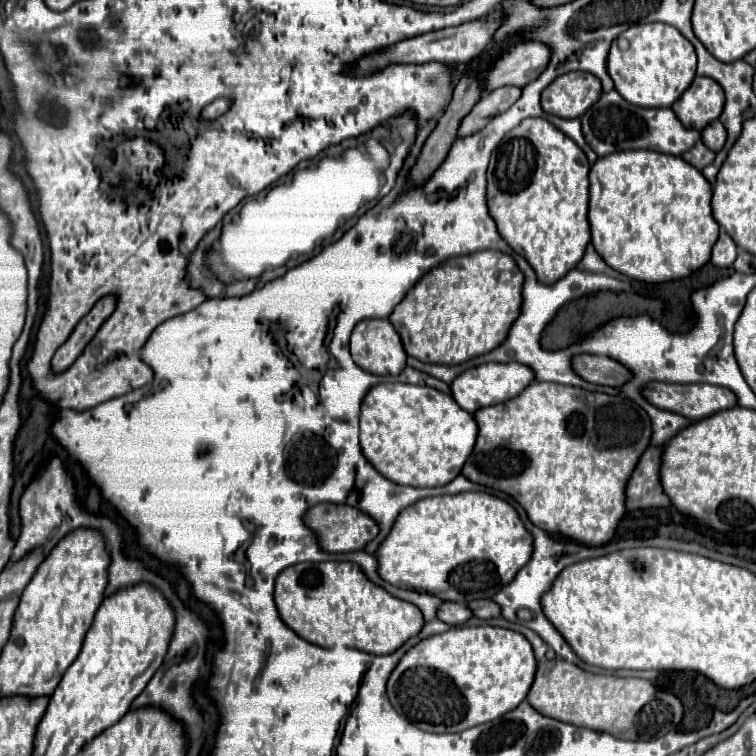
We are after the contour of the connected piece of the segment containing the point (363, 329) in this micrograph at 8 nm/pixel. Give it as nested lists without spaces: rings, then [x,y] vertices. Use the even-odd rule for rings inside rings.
[[[386,318],[358,322],[352,330],[350,354],[354,362],[370,374],[398,376],[406,366],[400,336]]]

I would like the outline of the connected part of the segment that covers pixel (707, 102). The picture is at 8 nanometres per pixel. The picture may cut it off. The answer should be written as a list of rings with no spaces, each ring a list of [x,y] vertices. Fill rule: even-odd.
[[[696,76],[690,88],[672,104],[676,118],[692,130],[702,130],[706,124],[716,120],[722,114],[724,106],[724,90],[718,82]]]

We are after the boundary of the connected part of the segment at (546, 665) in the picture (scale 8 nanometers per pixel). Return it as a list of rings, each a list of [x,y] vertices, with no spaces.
[[[560,658],[538,662],[528,702],[548,718],[608,732],[622,740],[654,740],[672,732],[682,720],[680,700],[670,692],[654,688],[652,682],[584,672]]]

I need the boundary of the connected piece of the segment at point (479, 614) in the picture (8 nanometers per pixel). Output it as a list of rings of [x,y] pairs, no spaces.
[[[472,600],[472,604],[466,604],[472,614],[476,618],[484,618],[484,620],[490,620],[490,618],[498,618],[500,616],[500,606],[496,606],[496,602],[492,600]]]

